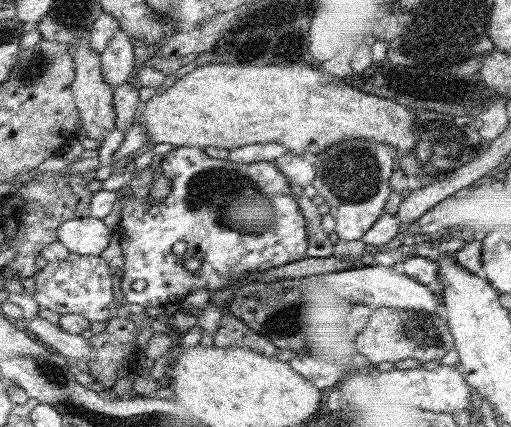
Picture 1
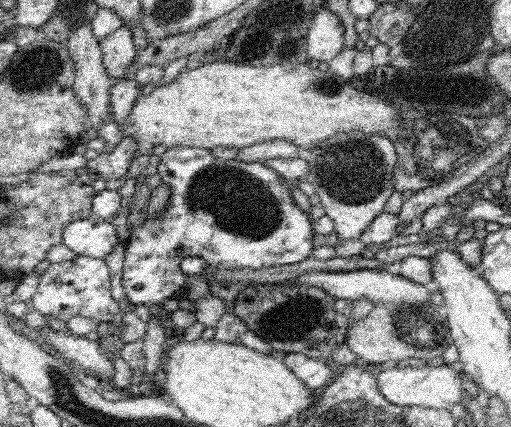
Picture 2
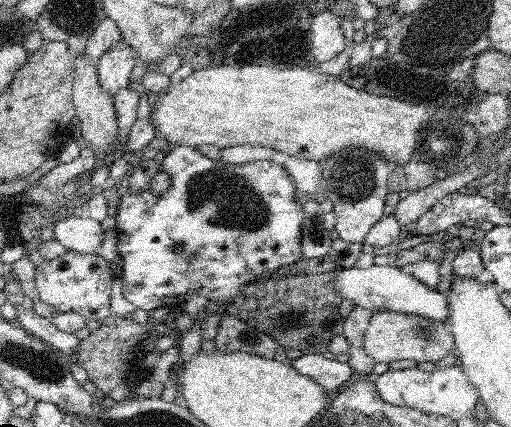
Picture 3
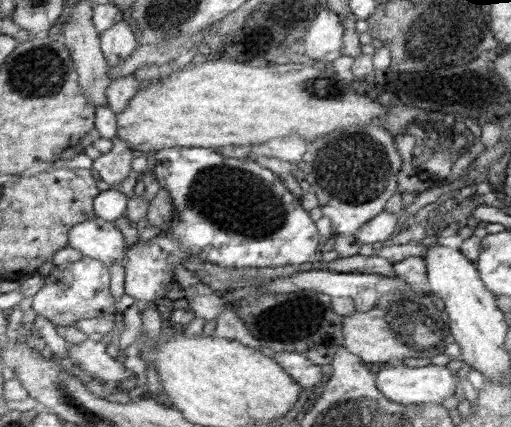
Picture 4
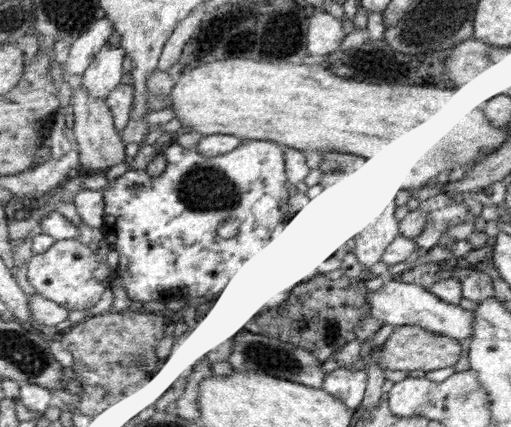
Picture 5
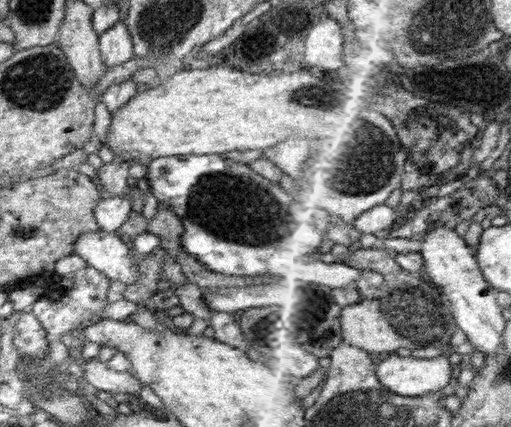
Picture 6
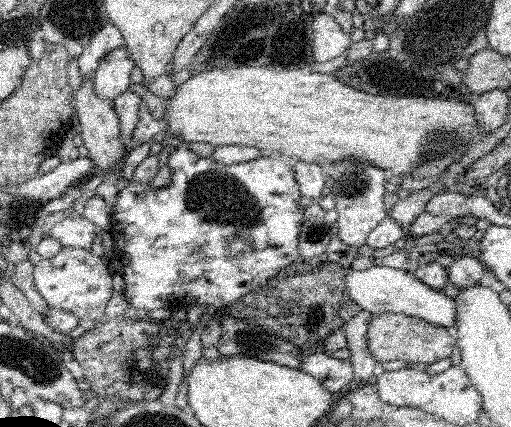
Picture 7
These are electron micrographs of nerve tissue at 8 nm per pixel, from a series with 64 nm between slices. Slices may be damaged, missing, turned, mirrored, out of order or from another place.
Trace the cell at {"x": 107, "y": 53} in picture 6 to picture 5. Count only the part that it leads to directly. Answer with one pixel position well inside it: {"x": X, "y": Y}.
{"x": 106, "y": 71}

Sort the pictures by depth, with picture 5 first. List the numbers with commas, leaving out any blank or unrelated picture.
5, 7, 3, 1, 2, 4, 6

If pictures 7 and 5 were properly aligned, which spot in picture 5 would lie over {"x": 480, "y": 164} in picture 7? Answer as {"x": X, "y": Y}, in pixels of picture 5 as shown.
{"x": 485, "y": 169}

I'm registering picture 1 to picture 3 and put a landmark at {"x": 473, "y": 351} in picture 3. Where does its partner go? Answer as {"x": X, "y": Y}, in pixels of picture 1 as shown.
{"x": 473, "y": 351}

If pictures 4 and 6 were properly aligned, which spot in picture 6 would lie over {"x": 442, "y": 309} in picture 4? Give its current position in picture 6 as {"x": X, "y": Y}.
{"x": 444, "y": 301}

